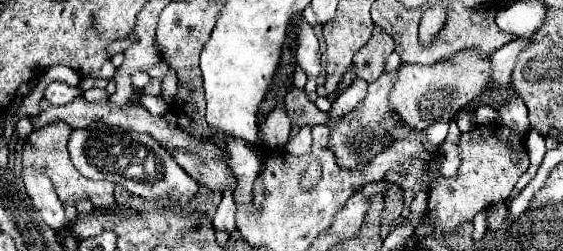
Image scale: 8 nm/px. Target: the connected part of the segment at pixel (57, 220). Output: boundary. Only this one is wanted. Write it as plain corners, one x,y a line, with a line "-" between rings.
23,166
23,180
25,180
25,188
27,188
27,194
31,198
31,204
43,214
43,220
53,228
53,230
63,230
69,226
69,220
63,212
63,204
59,200
59,196
55,194
55,188
53,188
53,182
35,172
35,170
29,170

